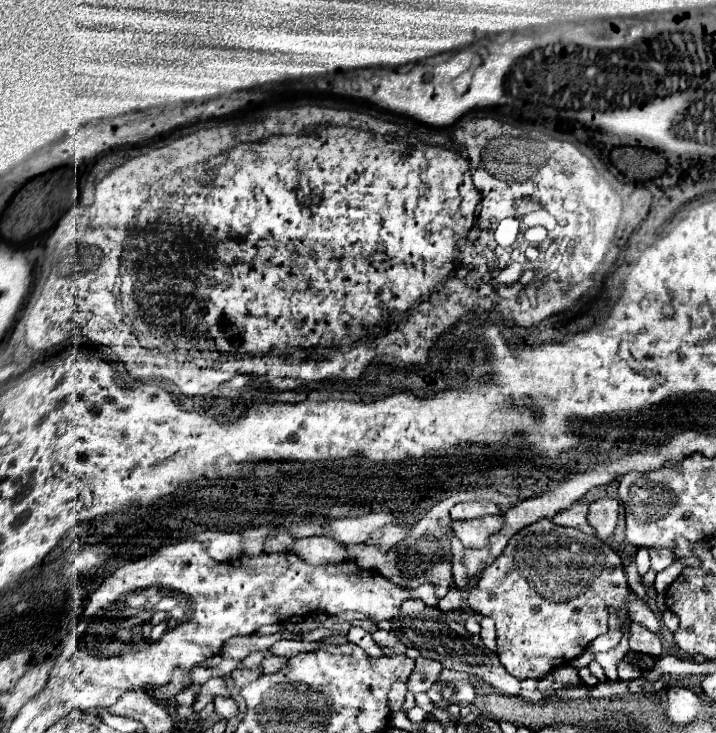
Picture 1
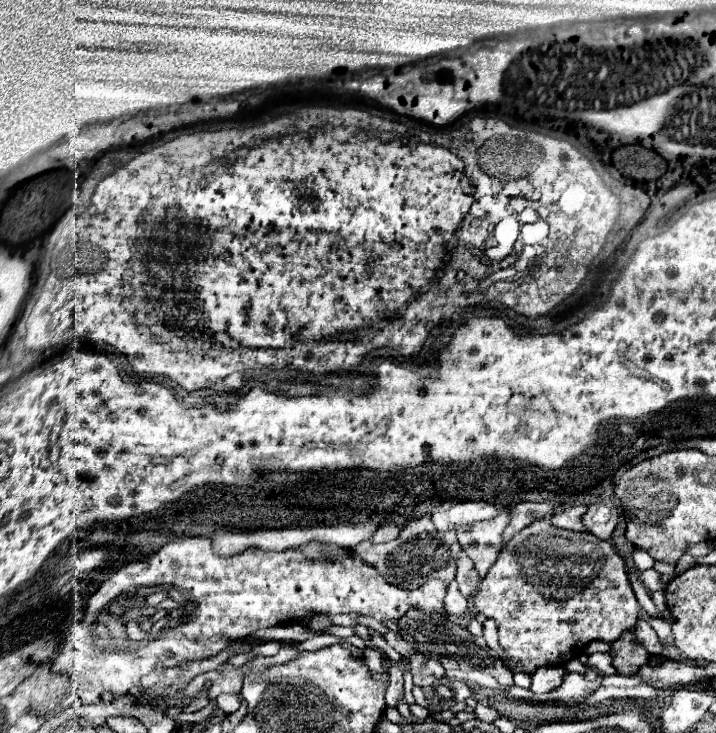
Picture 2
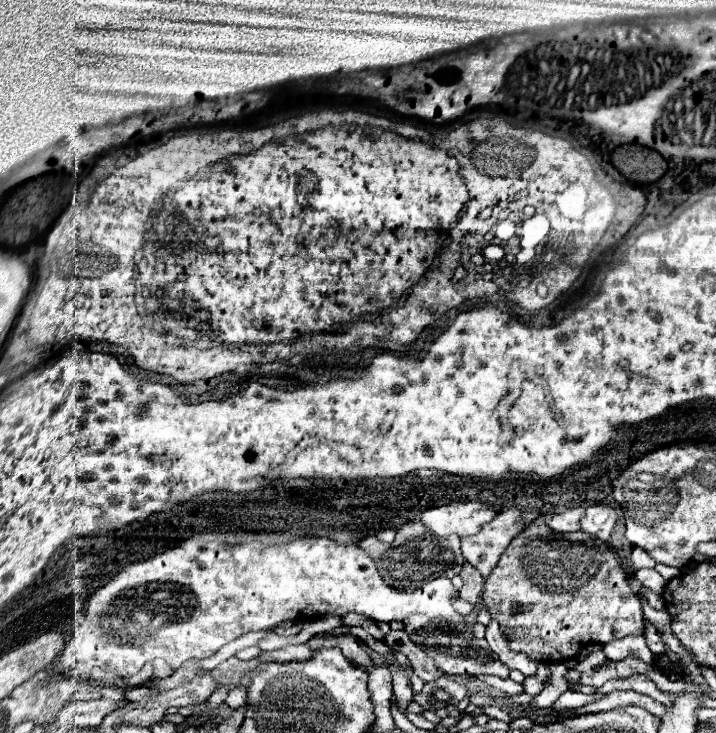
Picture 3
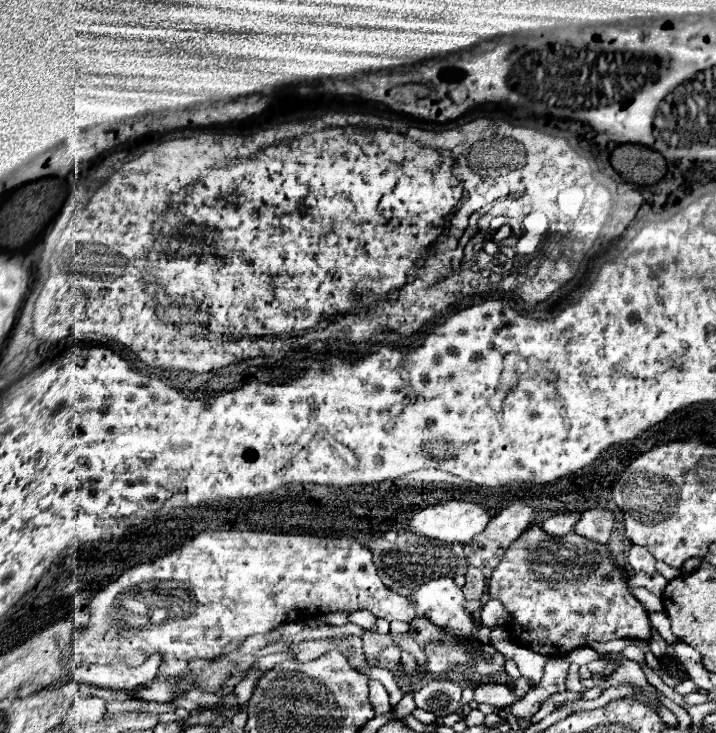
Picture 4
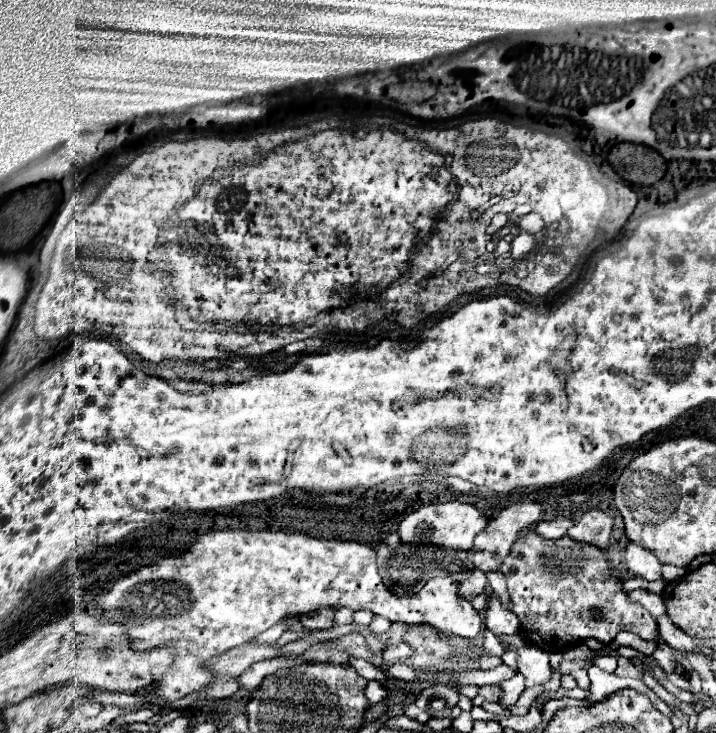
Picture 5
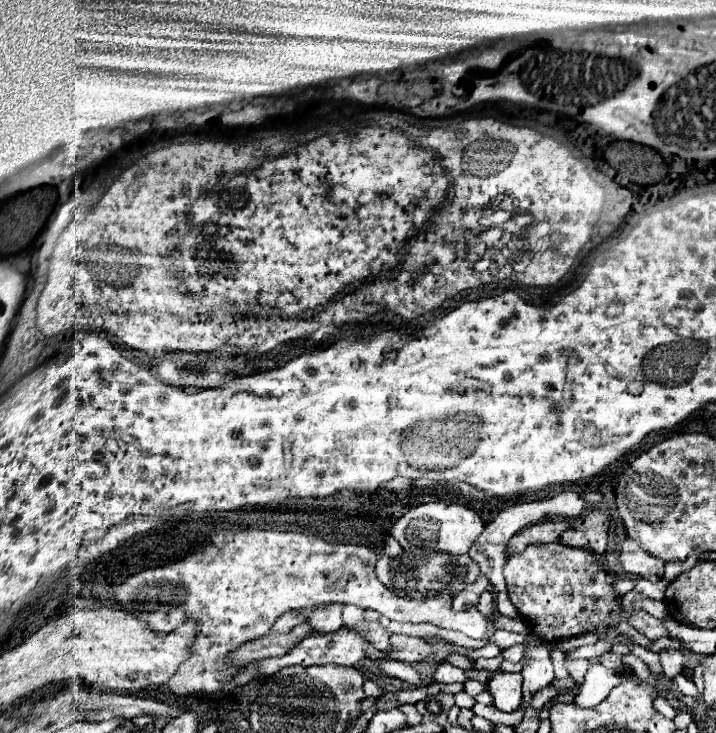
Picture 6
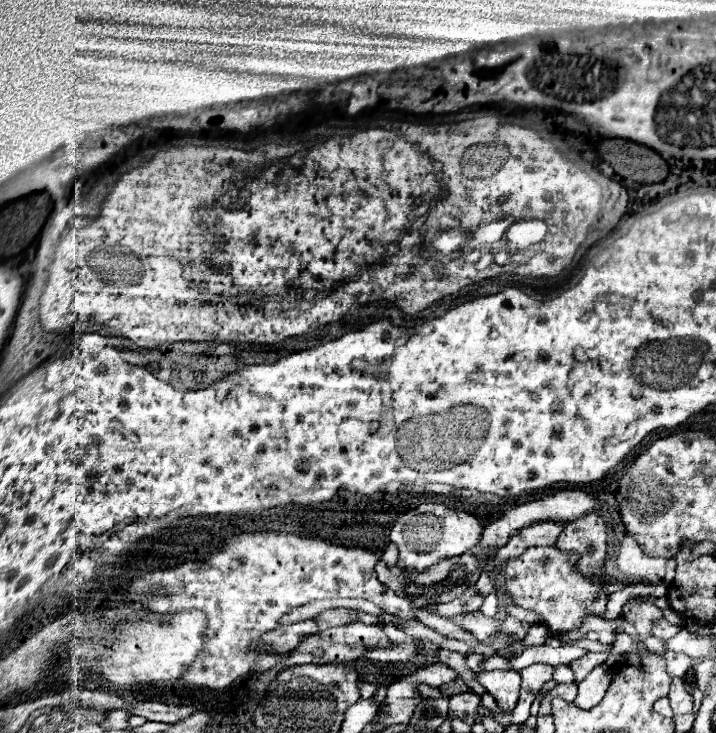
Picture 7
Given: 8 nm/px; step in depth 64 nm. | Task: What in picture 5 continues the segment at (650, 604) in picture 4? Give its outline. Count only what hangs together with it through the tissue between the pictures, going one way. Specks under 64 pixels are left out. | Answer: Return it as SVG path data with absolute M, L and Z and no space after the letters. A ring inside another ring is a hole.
M634 590L634 592L628 594L628 598L630 598L632 602L642 604L646 610L650 610L650 612L654 614L654 618L666 614L664 602L662 602L662 598L660 598L658 594L652 594L652 592L646 592L646 590Z

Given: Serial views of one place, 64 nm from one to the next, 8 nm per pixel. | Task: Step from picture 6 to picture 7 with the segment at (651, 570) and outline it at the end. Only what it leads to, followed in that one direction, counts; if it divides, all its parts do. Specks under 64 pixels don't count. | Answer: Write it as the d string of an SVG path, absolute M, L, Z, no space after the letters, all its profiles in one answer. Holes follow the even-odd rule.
M626 534L624 542L620 544L620 552L616 558L618 570L634 576L638 580L646 580L650 584L658 584L664 580L664 570L666 570L666 560L664 558L652 558L646 556L640 546L636 544L632 534Z

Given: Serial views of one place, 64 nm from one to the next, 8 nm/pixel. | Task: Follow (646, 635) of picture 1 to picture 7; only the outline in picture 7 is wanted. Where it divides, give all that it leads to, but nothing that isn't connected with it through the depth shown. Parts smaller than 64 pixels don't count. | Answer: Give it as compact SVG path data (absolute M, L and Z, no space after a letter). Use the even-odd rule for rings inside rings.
M668 650L664 654L664 658L666 658L666 664L668 664L666 670L668 670L670 676L680 676L682 678L694 664L694 660L690 656L680 654L680 652L672 652L672 650Z

